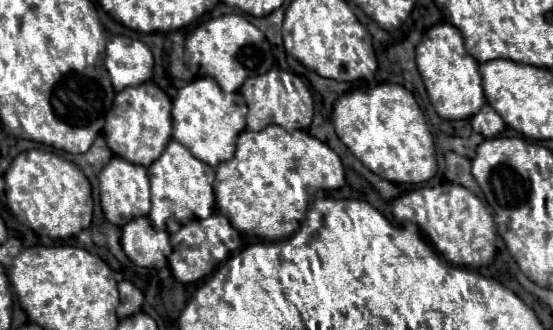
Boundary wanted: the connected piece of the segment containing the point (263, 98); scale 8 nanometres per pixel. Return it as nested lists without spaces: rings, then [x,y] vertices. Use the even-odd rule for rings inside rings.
[[[270,69],[264,75],[248,77],[248,81],[242,85],[240,93],[248,105],[248,115],[246,115],[248,127],[246,129],[260,131],[264,127],[276,123],[276,125],[284,127],[286,131],[294,131],[294,129],[308,129],[312,123],[314,105],[312,105],[310,90],[302,77],[292,71]]]

